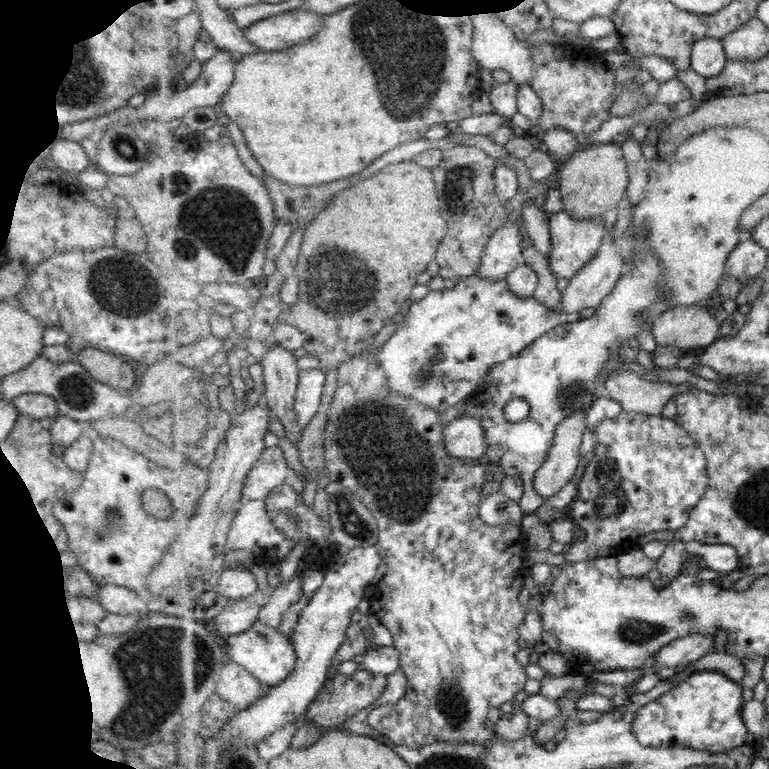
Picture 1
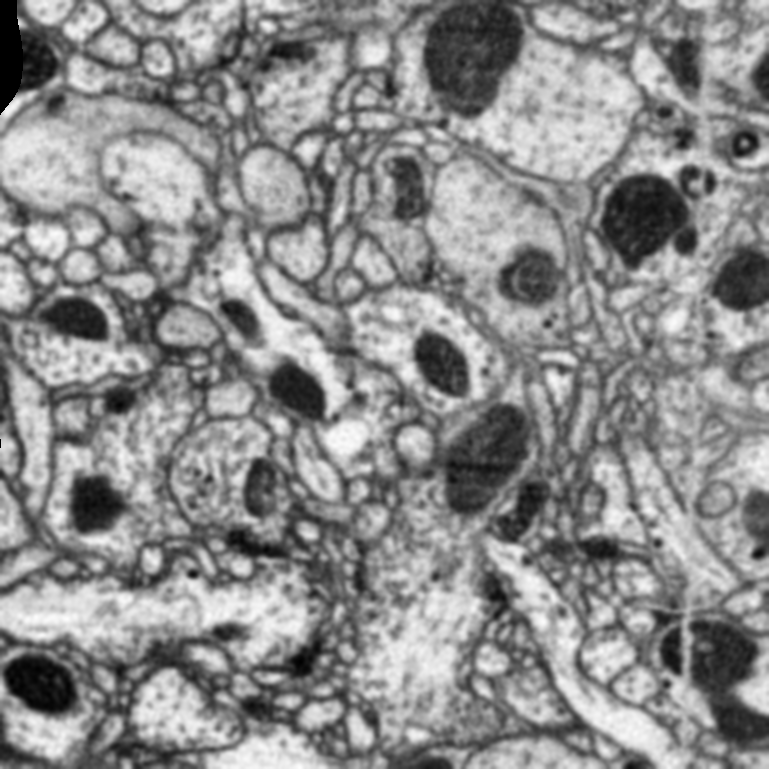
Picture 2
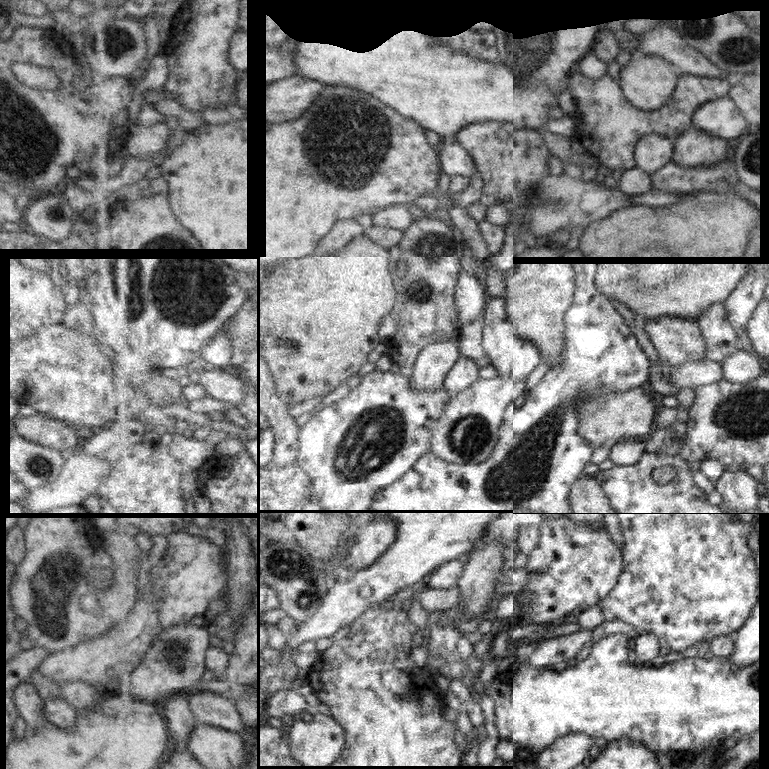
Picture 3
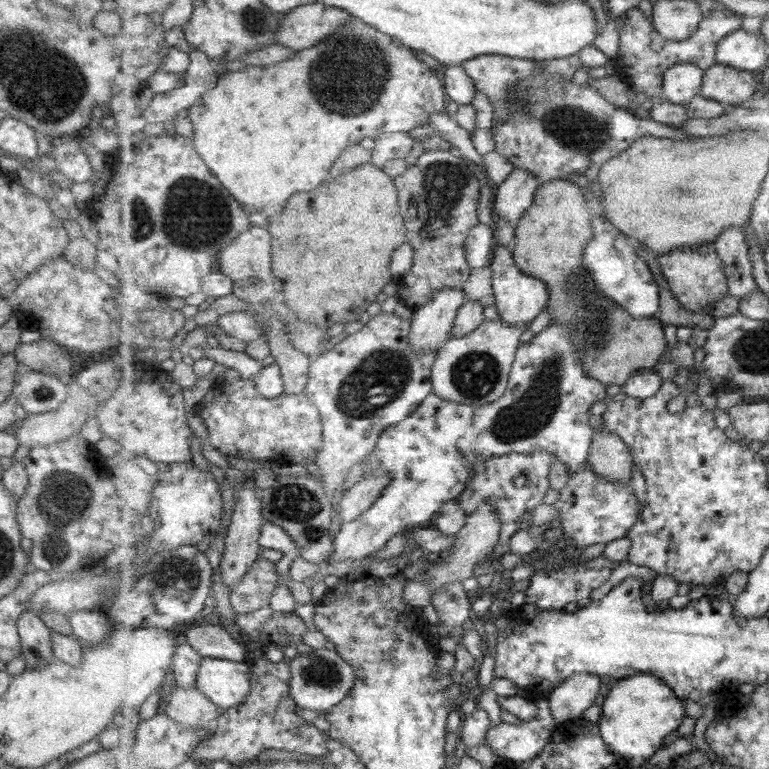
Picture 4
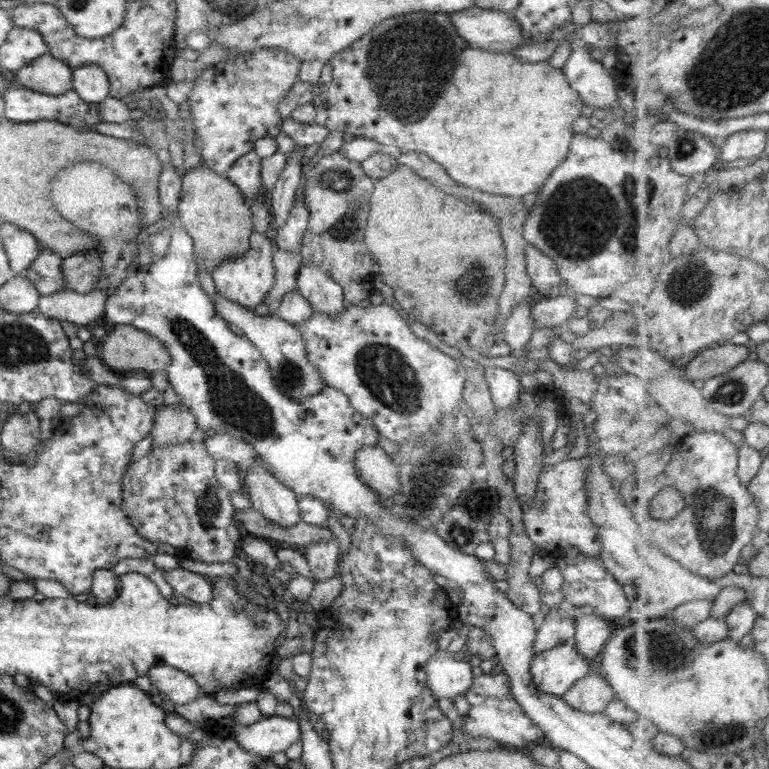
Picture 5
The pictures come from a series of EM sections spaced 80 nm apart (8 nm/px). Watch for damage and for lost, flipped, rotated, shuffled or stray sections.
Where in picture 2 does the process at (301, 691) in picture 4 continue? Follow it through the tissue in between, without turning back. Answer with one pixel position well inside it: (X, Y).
(488, 660)

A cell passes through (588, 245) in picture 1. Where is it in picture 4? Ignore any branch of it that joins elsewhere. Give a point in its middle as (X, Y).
(520, 300)

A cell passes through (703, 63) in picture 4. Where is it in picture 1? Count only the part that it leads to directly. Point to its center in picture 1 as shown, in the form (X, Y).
(649, 23)

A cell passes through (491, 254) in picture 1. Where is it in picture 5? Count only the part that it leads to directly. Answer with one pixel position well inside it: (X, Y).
(323, 297)

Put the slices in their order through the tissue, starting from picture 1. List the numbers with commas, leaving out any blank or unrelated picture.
1, 2, 5, 3, 4

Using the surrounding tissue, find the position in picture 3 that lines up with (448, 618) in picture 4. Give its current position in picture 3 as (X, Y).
(444, 679)

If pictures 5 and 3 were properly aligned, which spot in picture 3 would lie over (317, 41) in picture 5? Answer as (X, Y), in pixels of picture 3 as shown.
(444, 110)

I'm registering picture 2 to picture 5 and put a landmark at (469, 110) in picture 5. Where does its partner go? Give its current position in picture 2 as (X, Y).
(532, 100)

